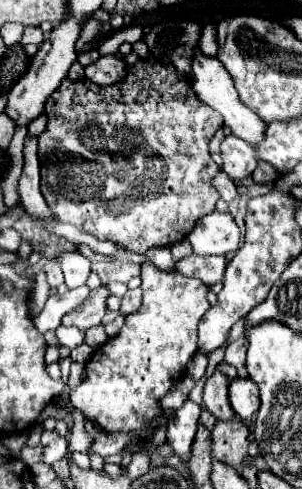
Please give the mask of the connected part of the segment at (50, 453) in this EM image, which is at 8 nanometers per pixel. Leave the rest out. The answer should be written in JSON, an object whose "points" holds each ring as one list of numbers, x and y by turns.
{"points":[[59,437,59,439,55,439,53,443,49,443,49,445,43,449,43,459,41,459,41,461,47,463,47,465,53,465,55,461,63,459,65,453,67,453,67,439,65,439,65,437]]}

